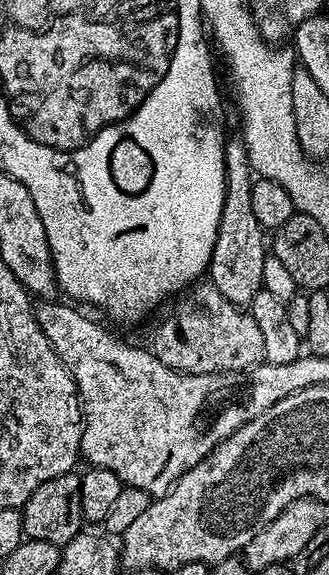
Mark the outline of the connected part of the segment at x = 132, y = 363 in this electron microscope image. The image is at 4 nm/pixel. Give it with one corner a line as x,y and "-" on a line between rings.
55,299
43,301
38,308
38,319
42,334
46,334
50,346
54,346
58,358
74,378
76,391
80,393
80,409
84,412
81,457
85,461
88,459
87,463
91,467
114,470
124,485
146,490
150,498
165,496
180,475
200,461
196,457
192,412
200,408
200,400
204,400
212,388
220,388
220,380
213,376
191,376
185,372
176,372
162,363
147,347
135,348
134,345
119,340
98,321
83,316
79,307
71,303
58,303

